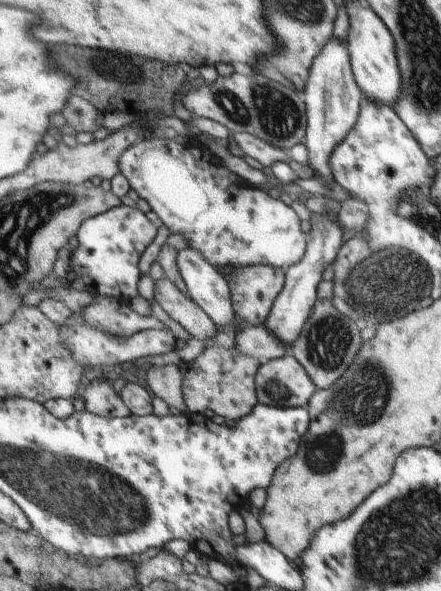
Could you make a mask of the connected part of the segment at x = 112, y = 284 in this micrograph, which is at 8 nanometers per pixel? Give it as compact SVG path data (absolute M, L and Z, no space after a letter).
M123 204L104 214L87 218L79 230L80 244L74 252L73 268L85 278L90 292L128 302L139 295L141 256L156 238L157 232L146 213Z

